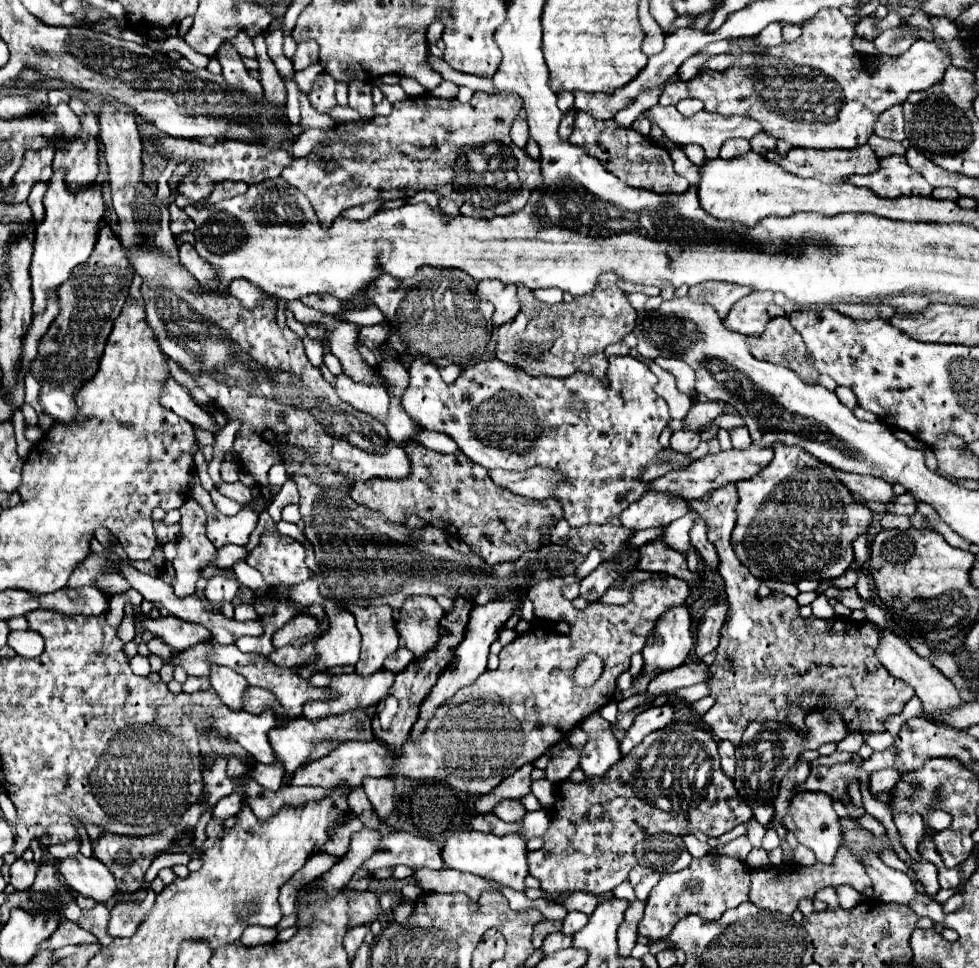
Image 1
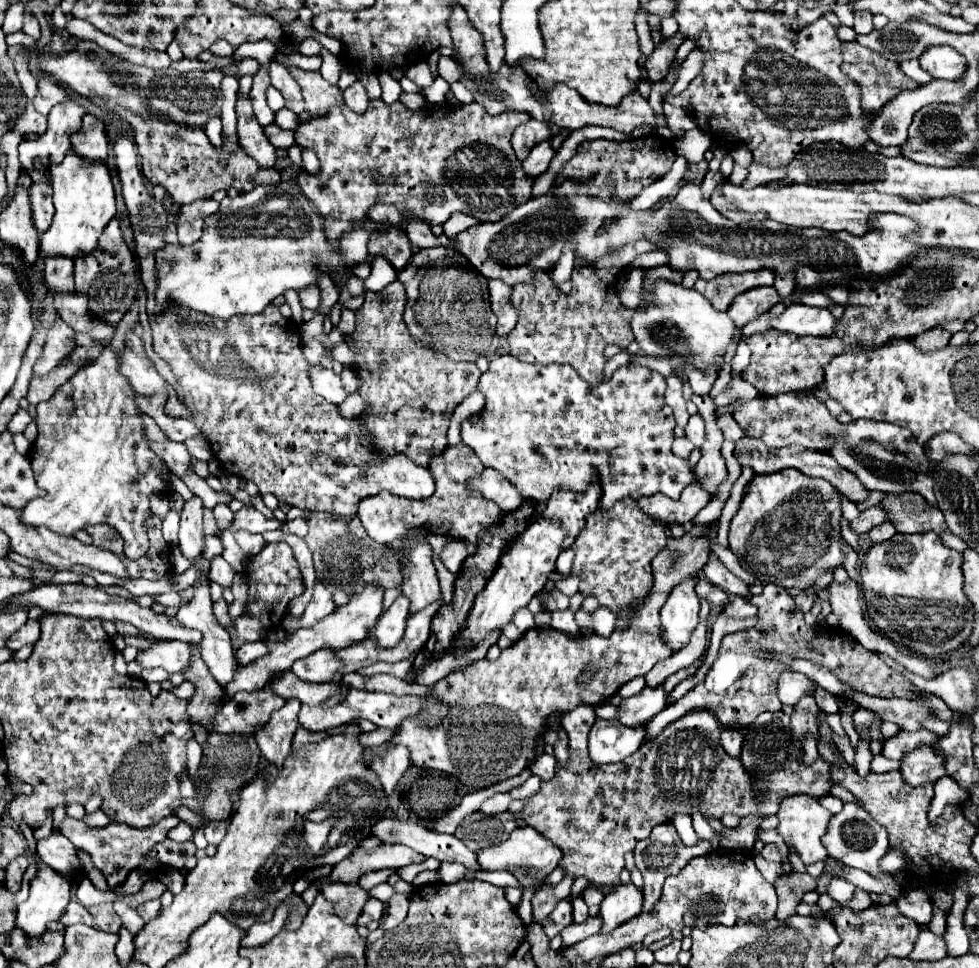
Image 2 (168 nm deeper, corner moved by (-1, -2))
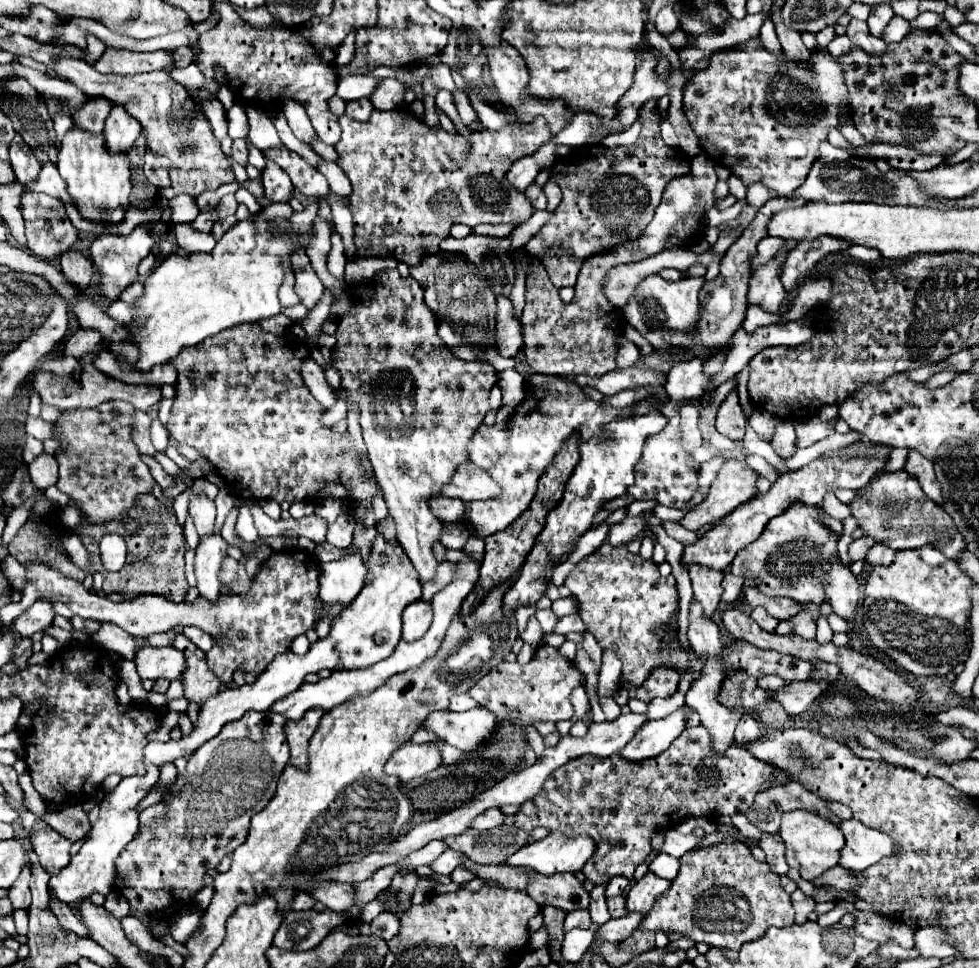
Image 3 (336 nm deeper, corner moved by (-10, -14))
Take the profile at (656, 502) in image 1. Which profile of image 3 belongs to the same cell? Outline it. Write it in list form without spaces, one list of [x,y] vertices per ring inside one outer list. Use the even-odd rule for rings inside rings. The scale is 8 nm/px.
[[[736,460],[724,462],[724,466],[720,468],[718,476],[714,478],[714,482],[712,482],[712,486],[710,486],[710,494],[708,494],[700,504],[696,504],[696,508],[688,510],[688,514],[684,516],[684,520],[682,520],[680,524],[682,524],[684,528],[688,528],[688,530],[698,532],[702,526],[712,524],[716,518],[722,518],[722,516],[730,514],[730,512],[736,510],[740,504],[750,502],[750,500],[758,494],[758,486],[756,486],[758,478],[760,478],[760,474],[758,474],[756,470],[752,470],[746,462],[736,462]]]

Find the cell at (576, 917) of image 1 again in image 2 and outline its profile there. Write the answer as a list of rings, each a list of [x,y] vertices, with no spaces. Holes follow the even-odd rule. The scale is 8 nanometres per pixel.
[[[581,896],[573,898],[571,904],[573,904],[573,922],[575,922],[575,924],[585,922],[585,920],[587,920],[587,906],[585,906],[585,902],[581,900]]]

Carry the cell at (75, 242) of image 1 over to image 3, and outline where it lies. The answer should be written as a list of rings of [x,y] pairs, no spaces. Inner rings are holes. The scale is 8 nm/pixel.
[[[72,126],[60,144],[58,170],[84,218],[100,220],[102,210],[114,210],[128,204],[128,196],[132,190],[130,160],[126,154],[108,154],[104,134],[90,134],[88,130]]]

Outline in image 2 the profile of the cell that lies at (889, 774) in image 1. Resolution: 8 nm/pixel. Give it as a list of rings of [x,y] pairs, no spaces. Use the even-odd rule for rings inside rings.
[[[917,746],[901,760],[901,776],[909,786],[925,786],[947,776],[947,772],[931,746]]]

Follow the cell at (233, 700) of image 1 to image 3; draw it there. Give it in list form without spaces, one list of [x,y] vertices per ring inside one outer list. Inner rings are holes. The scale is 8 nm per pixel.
[[[218,532],[202,538],[200,546],[196,548],[196,564],[194,566],[196,566],[198,590],[208,600],[216,600],[220,594],[218,570],[226,556],[226,548],[228,548],[228,544]]]

